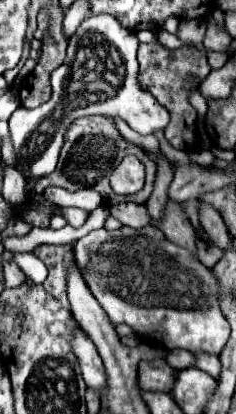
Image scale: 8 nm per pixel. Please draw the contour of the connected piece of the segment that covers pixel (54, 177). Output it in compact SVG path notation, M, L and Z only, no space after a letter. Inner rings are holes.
M87 116L87 118L79 118L79 120L75 120L75 122L79 124L79 132L75 132L73 142L79 140L79 144L71 144L71 158L69 158L69 154L65 154L65 172L63 172L63 170L55 170L55 174L49 174L49 176L39 178L35 190L37 190L37 192L43 192L43 190L49 188L49 186L59 186L59 188L65 188L65 190L69 190L69 192L75 192L75 190L79 190L79 188L93 188L93 190L97 190L97 192L103 196L103 202L105 202L107 206L111 206L111 204L115 204L115 202L121 202L121 200L125 200L125 198L123 198L123 196L117 196L117 194L111 190L111 186L109 186L109 176L111 176L111 172L121 164L121 160L129 154L129 150L131 150L131 154L137 156L139 160L145 158L145 160L141 160L141 162L143 162L143 166L145 166L145 170L147 170L147 192L145 192L145 200L147 200L147 198L151 196L151 192L153 192L155 172L157 172L155 164L151 164L151 162L147 160L147 154L141 154L141 150L139 150L135 144L127 144L125 138L117 132L113 120L109 120L109 118L105 118L105 116Z

